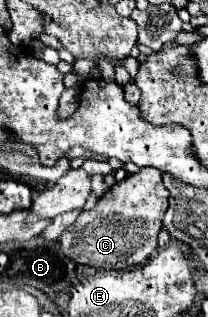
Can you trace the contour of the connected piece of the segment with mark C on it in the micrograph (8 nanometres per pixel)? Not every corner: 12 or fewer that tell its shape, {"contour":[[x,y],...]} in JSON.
{"contour":[[142,168],[60,234],[78,264],[124,270],[158,246],[168,190]]}

